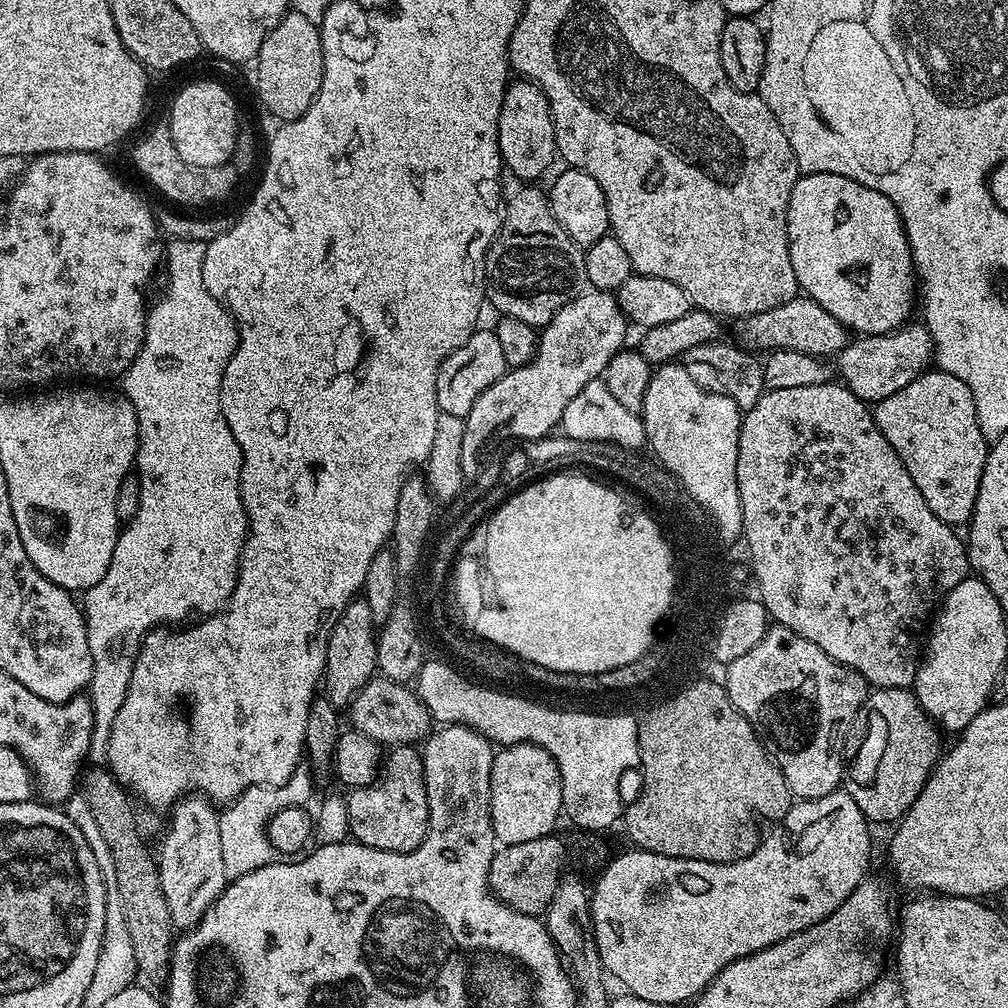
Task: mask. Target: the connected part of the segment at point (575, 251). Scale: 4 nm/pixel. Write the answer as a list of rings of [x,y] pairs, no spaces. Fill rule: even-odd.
[[[536,186],[521,188],[524,189],[514,193],[509,200],[507,197],[503,205],[500,229],[484,258],[484,287],[487,303],[493,304],[500,316],[518,318],[518,322],[526,322],[530,327],[540,330],[550,322],[550,318],[554,318],[554,314],[558,314],[558,310],[562,310],[562,306],[566,306],[566,302],[578,298],[589,287],[585,249],[572,241],[566,230],[562,230],[543,191],[539,192]]]

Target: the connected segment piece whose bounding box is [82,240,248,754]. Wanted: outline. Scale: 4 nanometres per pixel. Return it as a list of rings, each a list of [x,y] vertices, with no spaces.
[[[172,240],[167,245],[166,255],[162,260],[162,276],[164,272],[164,289],[160,297],[155,297],[154,303],[148,310],[148,321],[144,327],[144,341],[134,358],[134,362],[122,377],[123,395],[134,406],[134,414],[138,418],[138,430],[140,431],[140,447],[136,450],[135,475],[138,477],[140,497],[136,512],[123,525],[120,537],[114,546],[114,558],[110,558],[110,570],[106,570],[106,578],[98,582],[98,586],[89,588],[82,596],[82,611],[86,622],[86,634],[92,651],[92,683],[88,685],[86,692],[92,701],[94,710],[94,730],[92,731],[92,752],[103,753],[108,747],[110,730],[114,718],[118,718],[118,710],[122,710],[122,702],[126,702],[126,690],[130,686],[130,674],[136,661],[136,653],[140,651],[140,645],[145,636],[157,626],[176,626],[187,618],[191,612],[197,612],[197,617],[210,616],[219,612],[236,585],[236,575],[240,569],[240,552],[244,548],[244,539],[248,536],[248,515],[244,509],[244,495],[240,492],[240,471],[242,470],[242,454],[226,418],[222,414],[220,405],[220,387],[222,386],[222,374],[230,362],[230,358],[236,353],[236,344],[240,341],[240,333],[236,331],[236,321],[232,319],[232,313],[219,300],[206,290],[206,282],[202,282],[202,262],[206,258],[206,244],[197,240]]]

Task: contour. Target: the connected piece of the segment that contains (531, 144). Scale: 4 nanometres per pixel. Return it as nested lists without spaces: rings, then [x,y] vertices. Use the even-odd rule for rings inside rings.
[[[516,78],[509,83],[498,114],[498,146],[503,167],[524,180],[520,182],[536,182],[551,166],[552,159],[557,159],[556,127],[550,102],[535,80]]]

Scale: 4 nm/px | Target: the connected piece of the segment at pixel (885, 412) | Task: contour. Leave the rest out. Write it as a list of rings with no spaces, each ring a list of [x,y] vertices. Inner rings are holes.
[[[929,370],[914,378],[910,386],[902,386],[898,394],[875,401],[874,415],[882,438],[894,446],[894,454],[902,458],[906,474],[914,478],[918,494],[926,498],[926,506],[953,526],[967,525],[972,518],[972,507],[978,498],[982,470],[990,441],[978,426],[974,398],[970,386],[954,374]]]

